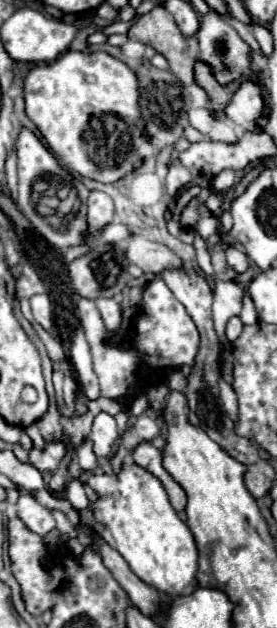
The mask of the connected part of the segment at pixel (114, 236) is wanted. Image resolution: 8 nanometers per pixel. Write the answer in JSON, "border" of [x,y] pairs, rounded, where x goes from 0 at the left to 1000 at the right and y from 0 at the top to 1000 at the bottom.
{"border":[[[401,357],[372,369],[372,385],[437,385],[473,376],[473,363],[451,357]]]}

